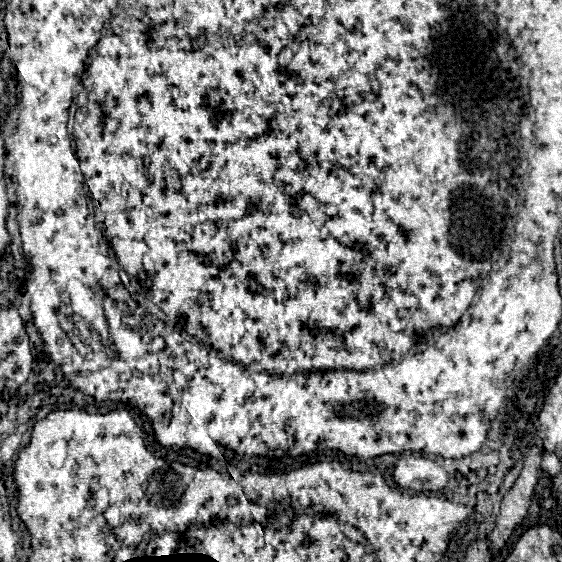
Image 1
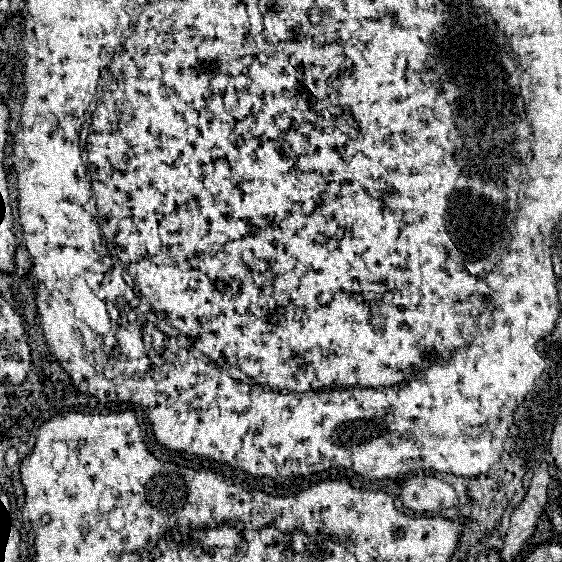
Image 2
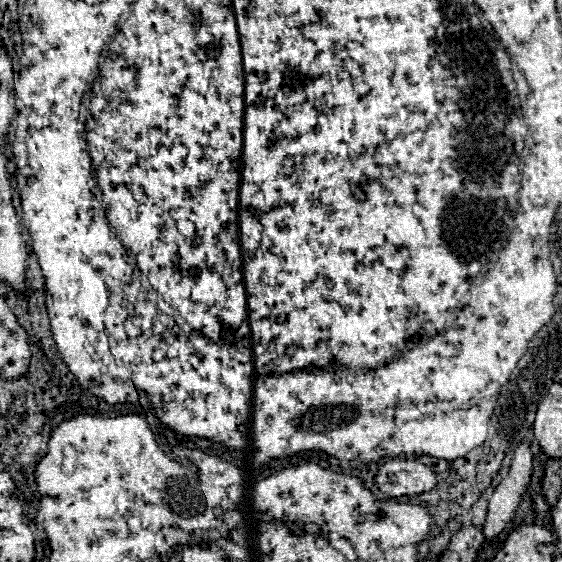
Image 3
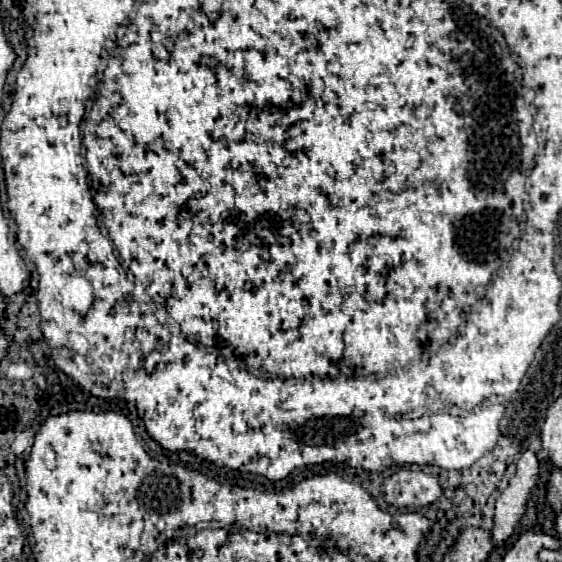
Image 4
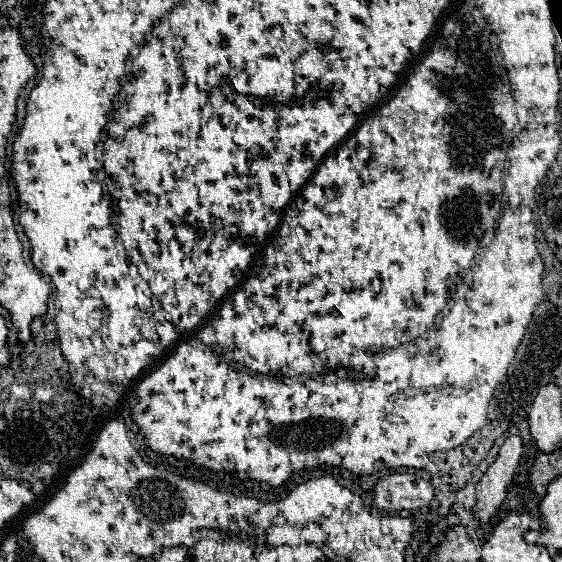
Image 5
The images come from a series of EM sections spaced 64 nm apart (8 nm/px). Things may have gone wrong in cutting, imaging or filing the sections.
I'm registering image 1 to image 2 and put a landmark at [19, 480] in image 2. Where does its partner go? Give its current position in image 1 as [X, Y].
[17, 481]

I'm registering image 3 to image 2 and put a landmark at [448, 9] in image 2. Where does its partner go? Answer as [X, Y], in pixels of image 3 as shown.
[445, 9]

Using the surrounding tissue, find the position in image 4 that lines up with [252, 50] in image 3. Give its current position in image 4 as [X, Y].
[263, 59]

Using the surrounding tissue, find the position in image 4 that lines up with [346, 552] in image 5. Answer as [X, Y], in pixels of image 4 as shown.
[349, 550]

